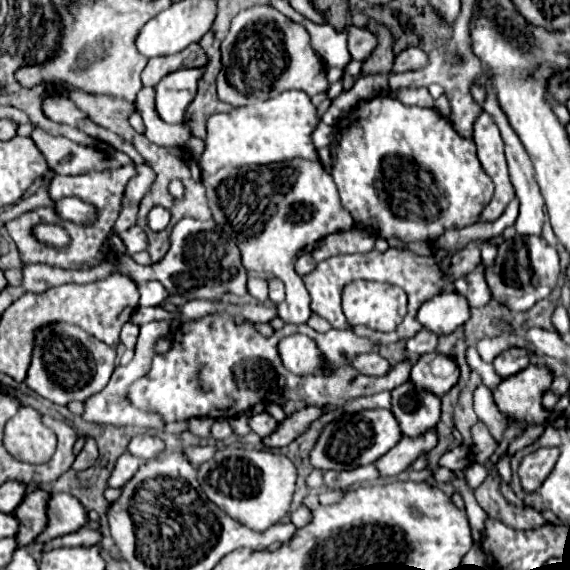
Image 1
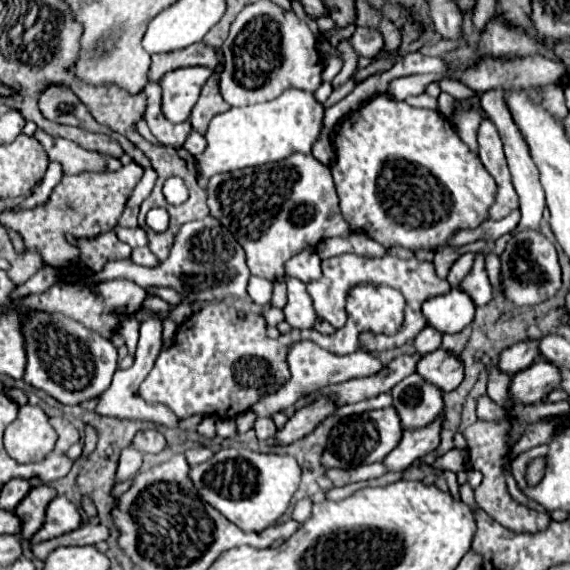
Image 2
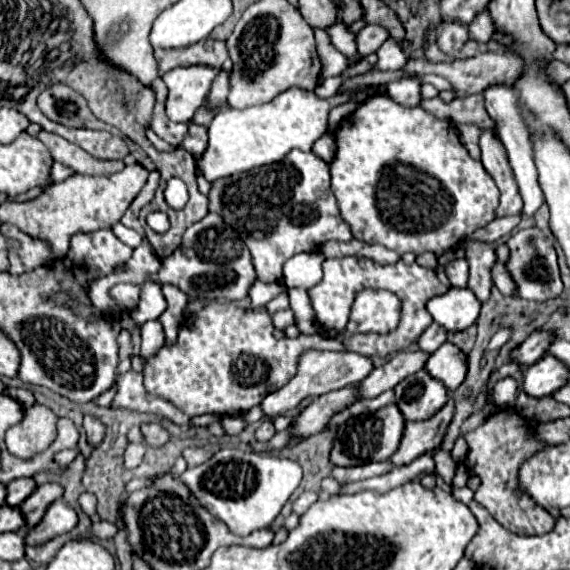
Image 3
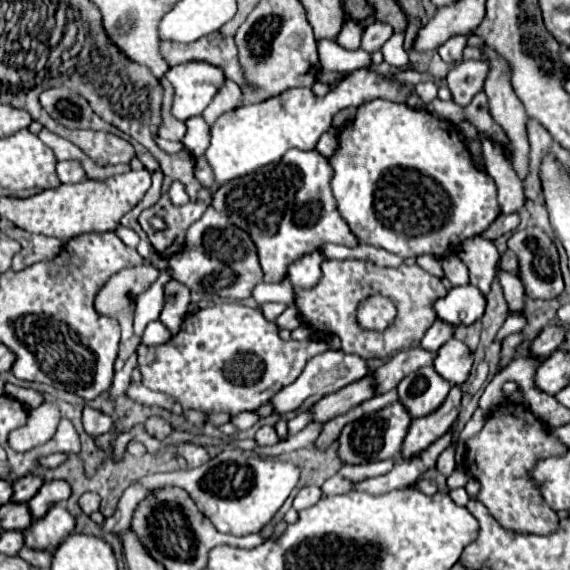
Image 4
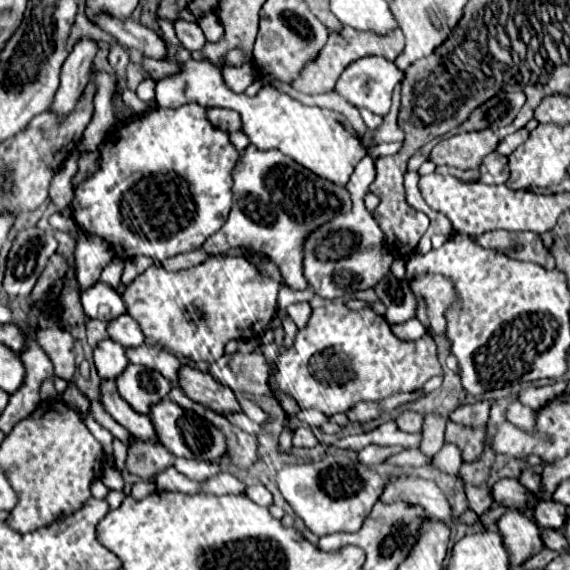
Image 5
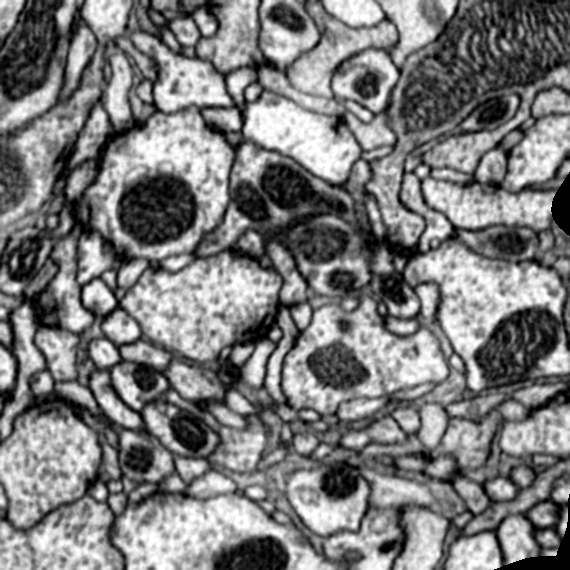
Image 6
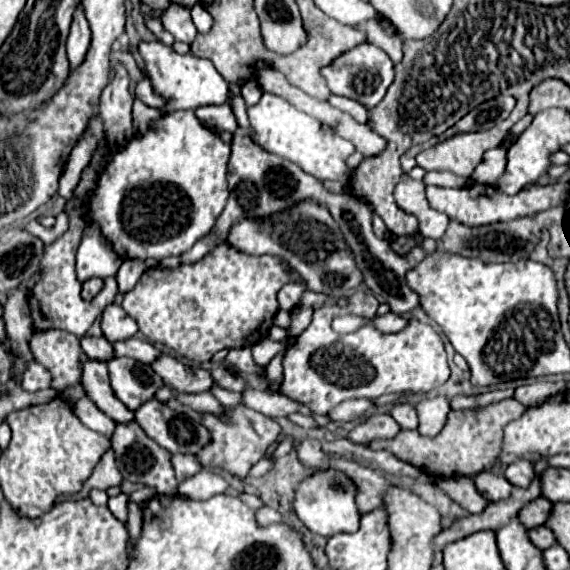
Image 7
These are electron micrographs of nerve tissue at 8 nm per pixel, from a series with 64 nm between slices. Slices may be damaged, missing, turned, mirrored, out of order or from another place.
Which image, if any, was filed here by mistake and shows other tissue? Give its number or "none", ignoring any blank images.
none

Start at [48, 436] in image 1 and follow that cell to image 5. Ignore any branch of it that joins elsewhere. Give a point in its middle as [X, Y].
[525, 418]

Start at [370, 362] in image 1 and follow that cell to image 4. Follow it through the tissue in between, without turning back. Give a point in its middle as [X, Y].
[326, 373]

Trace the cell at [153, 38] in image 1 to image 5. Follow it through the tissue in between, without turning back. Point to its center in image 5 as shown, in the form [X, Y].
[355, 2]

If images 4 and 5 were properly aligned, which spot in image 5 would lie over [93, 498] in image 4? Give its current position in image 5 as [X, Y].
[476, 498]

